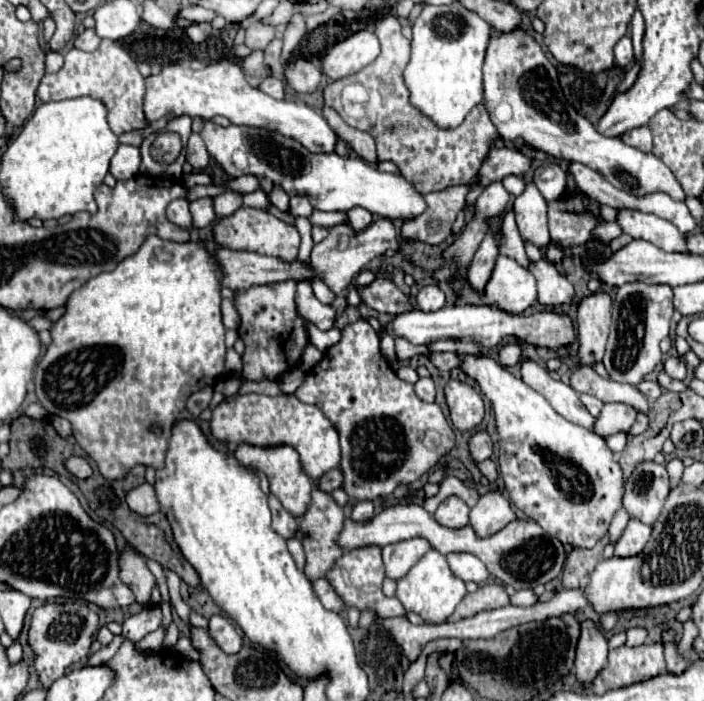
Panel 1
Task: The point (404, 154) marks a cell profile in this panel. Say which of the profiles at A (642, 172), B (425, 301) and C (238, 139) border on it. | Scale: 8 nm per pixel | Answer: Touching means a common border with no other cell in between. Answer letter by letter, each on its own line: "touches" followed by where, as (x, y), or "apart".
A: touches (490, 119)
B: apart
C: touches (411, 183)

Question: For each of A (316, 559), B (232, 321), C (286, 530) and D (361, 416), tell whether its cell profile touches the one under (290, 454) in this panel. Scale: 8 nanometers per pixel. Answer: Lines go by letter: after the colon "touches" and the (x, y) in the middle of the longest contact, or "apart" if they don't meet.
A: touches (309, 504)
B: apart
C: touches (283, 506)
D: apart

